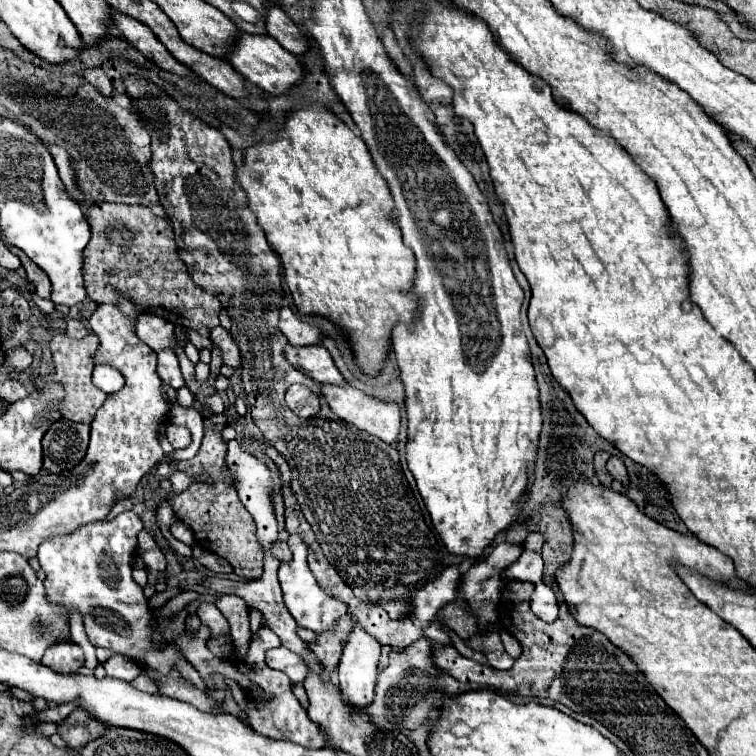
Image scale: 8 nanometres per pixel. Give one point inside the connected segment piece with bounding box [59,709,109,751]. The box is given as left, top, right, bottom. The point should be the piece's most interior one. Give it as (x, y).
(77, 728)

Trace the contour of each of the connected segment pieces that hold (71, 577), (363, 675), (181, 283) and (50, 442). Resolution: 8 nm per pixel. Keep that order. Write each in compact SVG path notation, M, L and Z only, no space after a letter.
M123 511L113 521L89 523L79 527L73 535L47 539L39 547L37 559L47 573L47 597L69 611L81 611L89 641L95 647L111 649L145 667L145 653L157 647L151 639L157 627L153 627L155 621L143 587L131 577L131 557L135 555L137 533L141 529L141 517L133 511Z
M353 625L337 669L341 695L351 701L353 709L365 709L373 701L379 655L379 641L359 625Z
M95 203L87 209L87 221L91 225L91 241L83 253L83 277L87 295L95 303L119 303L121 299L133 301L135 309L143 313L153 313L157 317L165 317L165 321L173 325L181 325L185 329L213 329L219 325L221 303L201 291L187 273L187 265L179 259L179 249L175 243L175 233L169 221L159 219L141 205L121 205L121 203Z
M53 423L43 437L43 469L63 473L73 469L87 453L89 427L83 423Z

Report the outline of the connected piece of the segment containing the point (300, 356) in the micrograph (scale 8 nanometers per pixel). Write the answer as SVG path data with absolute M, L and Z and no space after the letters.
M285 345L285 357L295 369L299 369L301 373L305 373L307 377L311 377L317 383L345 385L345 379L337 371L329 351L321 345L313 345L313 347Z

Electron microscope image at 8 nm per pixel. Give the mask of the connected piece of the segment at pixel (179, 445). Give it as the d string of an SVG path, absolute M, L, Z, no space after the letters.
M173 423L167 425L167 439L171 441L173 449L185 449L191 445L191 433L185 427L177 427Z

